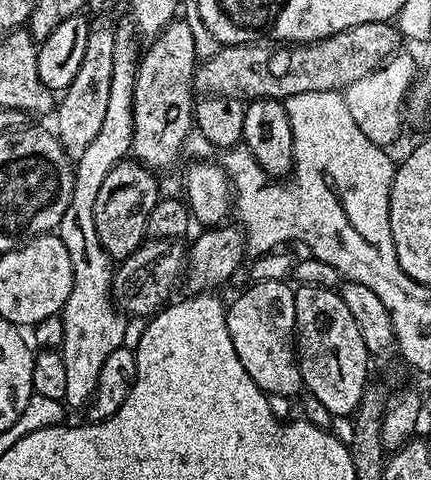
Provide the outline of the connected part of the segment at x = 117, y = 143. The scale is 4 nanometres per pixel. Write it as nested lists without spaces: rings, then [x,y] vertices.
[[[119,20],[114,26],[116,51],[112,58],[112,87],[108,90],[108,108],[100,131],[92,138],[92,143],[88,143],[84,155],[76,158],[72,199],[68,199],[68,211],[64,211],[64,219],[60,219],[56,230],[56,236],[62,240],[64,247],[68,247],[68,259],[72,259],[72,291],[60,314],[64,323],[64,339],[60,350],[64,359],[64,401],[71,410],[85,410],[89,406],[100,379],[100,367],[108,363],[108,355],[112,355],[112,351],[123,348],[124,327],[127,323],[127,318],[110,295],[116,265],[108,251],[104,251],[100,235],[96,235],[94,218],[96,194],[104,184],[104,175],[108,175],[108,171],[112,171],[112,167],[119,161],[127,160],[133,144],[134,92],[140,47],[138,49],[139,38],[133,20],[125,20]]]

